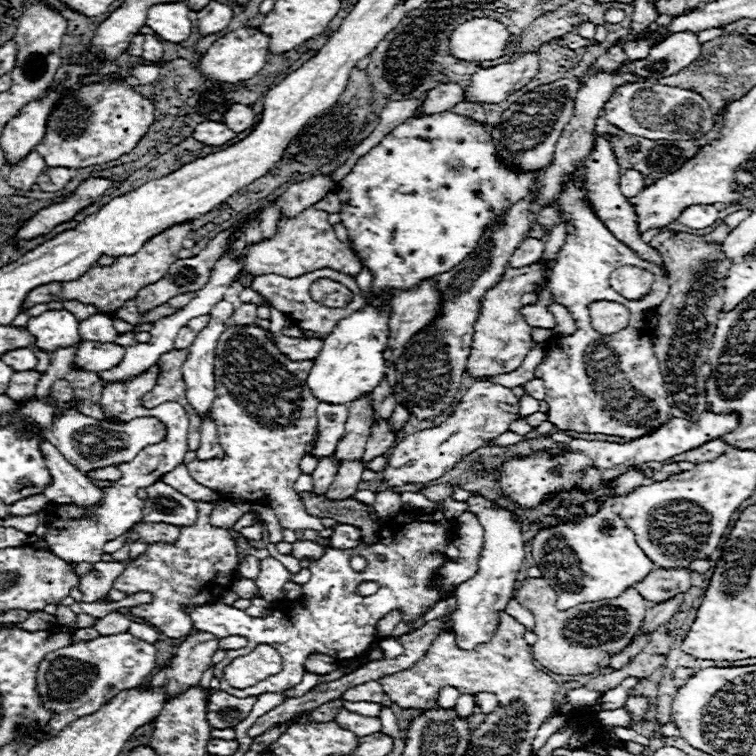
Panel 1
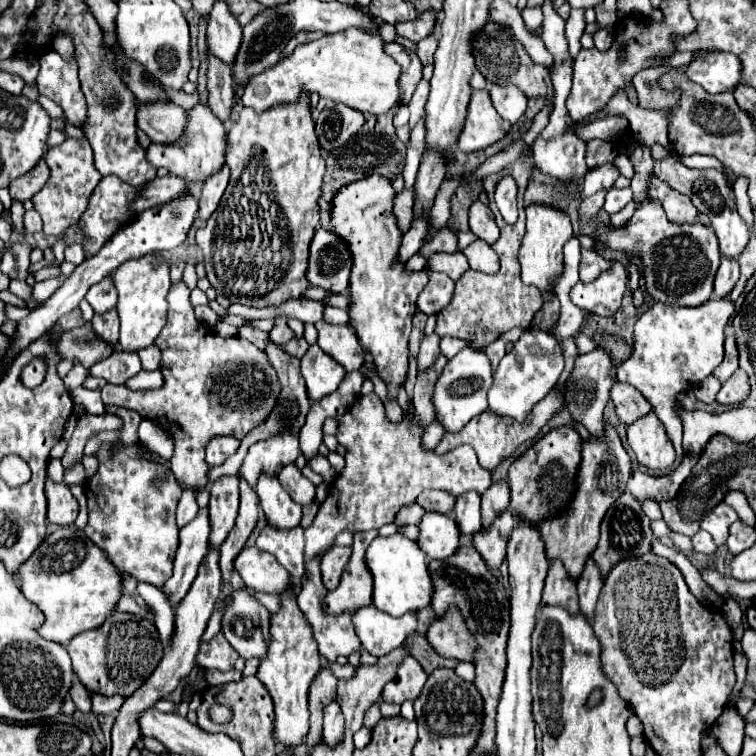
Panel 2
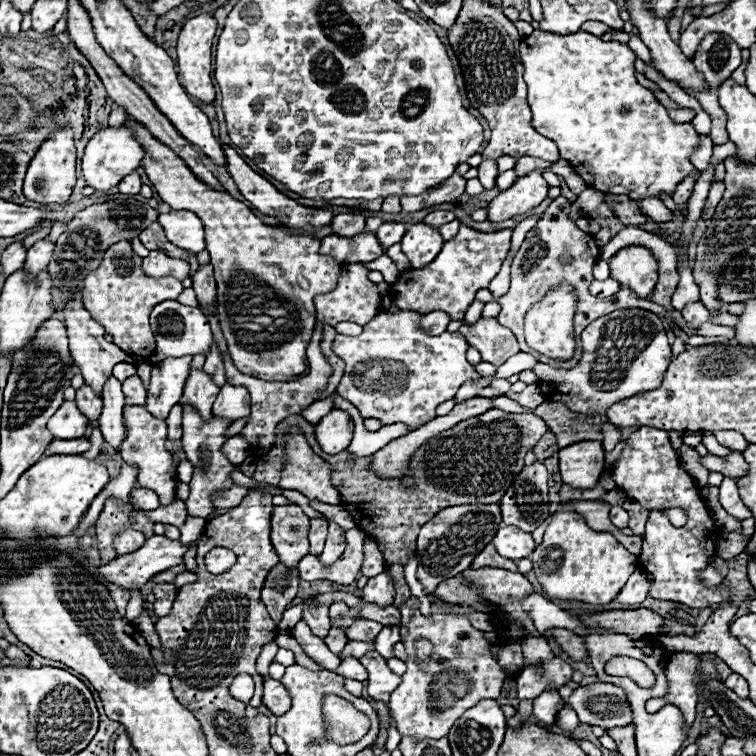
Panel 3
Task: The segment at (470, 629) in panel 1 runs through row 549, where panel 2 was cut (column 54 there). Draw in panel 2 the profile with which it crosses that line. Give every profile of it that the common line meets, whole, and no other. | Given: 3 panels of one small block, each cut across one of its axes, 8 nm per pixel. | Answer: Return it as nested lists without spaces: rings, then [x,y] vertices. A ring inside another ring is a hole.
[[[46,480],[46,498],[48,498],[48,522],[58,526],[70,526],[76,522],[80,508],[64,482],[56,484],[52,480]]]

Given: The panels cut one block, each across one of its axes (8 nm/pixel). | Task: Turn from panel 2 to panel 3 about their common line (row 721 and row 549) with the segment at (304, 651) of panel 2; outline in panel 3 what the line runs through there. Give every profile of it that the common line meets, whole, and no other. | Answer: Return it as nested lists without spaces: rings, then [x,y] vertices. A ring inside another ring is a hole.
[[[274,506],[270,538],[284,566],[294,568],[308,554],[308,530],[310,520],[304,516],[300,506]]]

